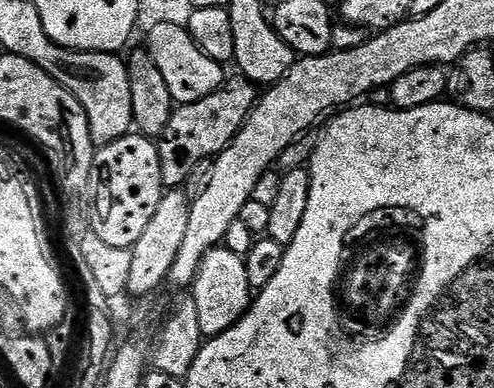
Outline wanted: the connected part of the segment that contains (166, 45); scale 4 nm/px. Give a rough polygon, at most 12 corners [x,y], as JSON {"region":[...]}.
{"region":[[163,21],[145,51],[179,105],[222,89],[224,66],[182,24]]}

